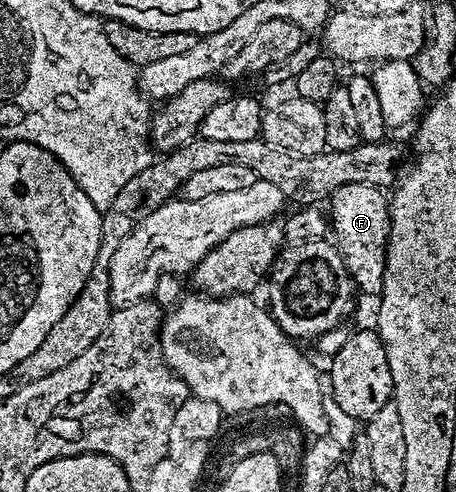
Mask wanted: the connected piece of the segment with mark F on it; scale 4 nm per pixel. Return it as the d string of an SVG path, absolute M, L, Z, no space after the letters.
M349 182L349 186L341 186L331 195L329 207L329 228L354 287L358 291L360 288L367 296L378 297L383 291L383 279L387 269L387 241L391 238L391 206L388 193L365 182Z

